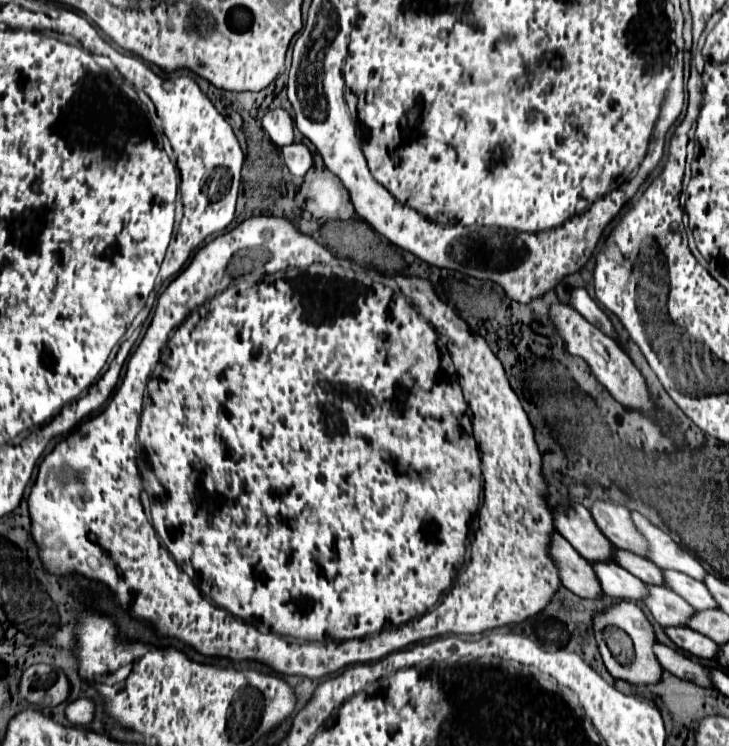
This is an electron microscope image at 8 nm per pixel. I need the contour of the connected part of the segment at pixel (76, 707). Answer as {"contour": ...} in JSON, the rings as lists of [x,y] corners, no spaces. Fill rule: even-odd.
{"contour":[[[76,699],[66,707],[66,719],[72,725],[86,725],[94,719],[96,703],[92,699]]]}

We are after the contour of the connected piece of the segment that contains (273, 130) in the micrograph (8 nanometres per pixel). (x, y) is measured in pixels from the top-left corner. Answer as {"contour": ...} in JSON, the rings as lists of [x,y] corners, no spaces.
{"contour":[[[284,109],[268,111],[262,119],[262,127],[278,147],[294,143],[294,121],[288,115],[288,111]]]}

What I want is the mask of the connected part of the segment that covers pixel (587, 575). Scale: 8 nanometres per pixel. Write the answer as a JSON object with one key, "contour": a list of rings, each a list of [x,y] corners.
{"contour":[[[562,535],[552,537],[552,559],[560,569],[560,577],[566,589],[582,599],[600,599],[602,589],[596,573],[592,573],[592,563],[586,561]]]}

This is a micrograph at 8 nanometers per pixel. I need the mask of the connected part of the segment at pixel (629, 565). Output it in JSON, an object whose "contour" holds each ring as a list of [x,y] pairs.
{"contour":[[[616,549],[616,563],[648,585],[664,585],[662,569],[658,565],[652,565],[652,561],[644,557],[638,557],[624,549]]]}

